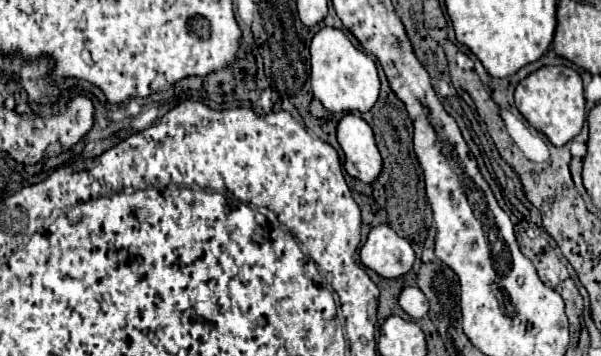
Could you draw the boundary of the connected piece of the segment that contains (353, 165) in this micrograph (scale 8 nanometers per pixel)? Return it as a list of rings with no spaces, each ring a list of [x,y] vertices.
[[[346,114],[338,122],[338,142],[344,150],[344,168],[352,178],[372,184],[382,172],[382,156],[378,152],[372,128],[356,114]]]

